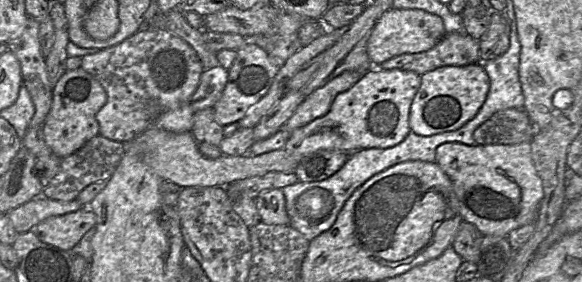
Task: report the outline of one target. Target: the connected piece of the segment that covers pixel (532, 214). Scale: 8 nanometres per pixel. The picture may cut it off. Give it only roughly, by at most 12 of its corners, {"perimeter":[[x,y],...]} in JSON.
{"perimeter":[[531,142],[444,143],[463,221],[507,237],[537,221]]}

